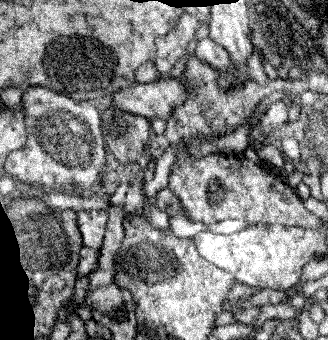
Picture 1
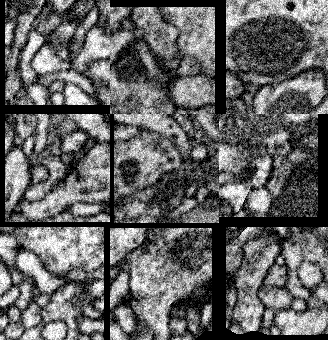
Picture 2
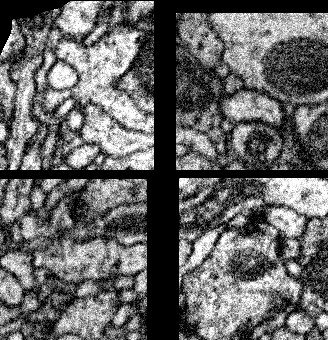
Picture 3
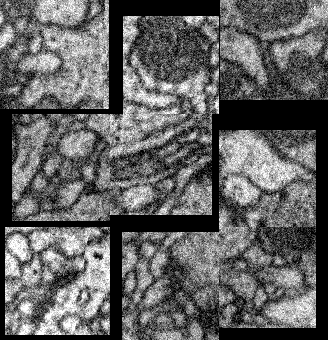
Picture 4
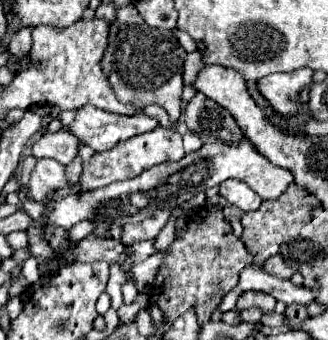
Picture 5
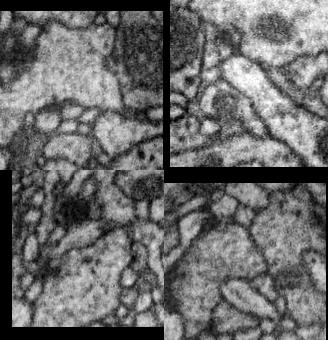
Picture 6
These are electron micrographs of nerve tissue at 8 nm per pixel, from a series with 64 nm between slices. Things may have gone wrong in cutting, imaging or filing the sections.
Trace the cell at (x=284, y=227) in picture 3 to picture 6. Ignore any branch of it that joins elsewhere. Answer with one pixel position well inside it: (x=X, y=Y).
(x=248, y=193)

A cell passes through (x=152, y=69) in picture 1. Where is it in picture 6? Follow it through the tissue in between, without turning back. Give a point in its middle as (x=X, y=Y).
(x=211, y=59)

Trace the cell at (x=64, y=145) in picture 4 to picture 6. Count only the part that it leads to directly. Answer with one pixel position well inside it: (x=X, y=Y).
(x=77, y=149)

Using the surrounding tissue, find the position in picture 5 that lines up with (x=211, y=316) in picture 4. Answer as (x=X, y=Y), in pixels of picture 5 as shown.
(x=209, y=316)

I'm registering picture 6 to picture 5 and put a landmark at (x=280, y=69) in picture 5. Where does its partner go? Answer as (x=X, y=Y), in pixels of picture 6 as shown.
(x=298, y=55)

